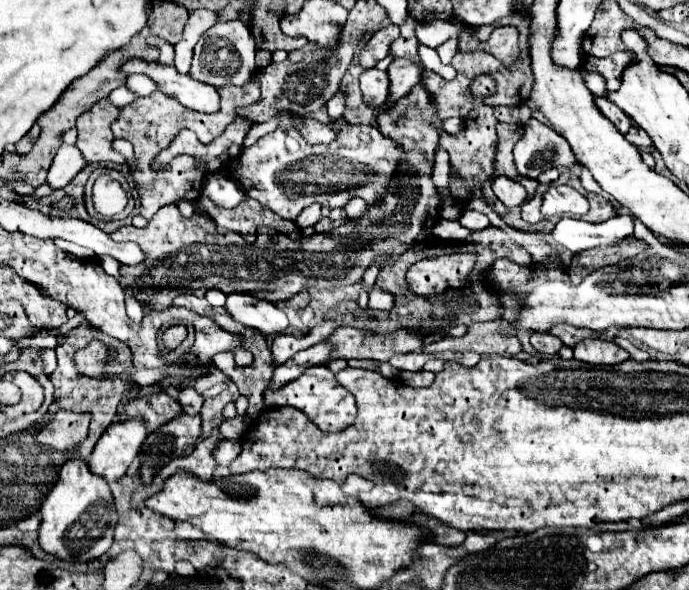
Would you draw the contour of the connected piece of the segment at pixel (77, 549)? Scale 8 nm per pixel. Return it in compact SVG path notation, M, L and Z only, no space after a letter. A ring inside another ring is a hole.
M69 459L59 471L59 479L45 503L41 505L41 527L39 543L47 553L61 559L87 561L101 557L113 541L113 531L117 525L115 499L107 481L101 475L91 475L85 459Z

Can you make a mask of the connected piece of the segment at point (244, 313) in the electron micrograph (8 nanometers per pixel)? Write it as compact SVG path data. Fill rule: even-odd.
M227 293L225 309L237 323L257 329L265 337L275 337L279 333L285 333L285 329L289 327L285 313L277 305L253 297L249 293Z

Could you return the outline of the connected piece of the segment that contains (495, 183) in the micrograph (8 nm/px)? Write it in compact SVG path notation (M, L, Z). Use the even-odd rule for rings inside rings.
M500 176L495 179L489 179L493 193L506 207L520 206L527 197L526 190L518 182L513 179L507 179L505 176Z

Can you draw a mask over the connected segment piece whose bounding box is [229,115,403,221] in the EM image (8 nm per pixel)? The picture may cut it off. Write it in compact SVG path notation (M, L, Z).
M287 115L273 133L261 137L253 147L243 149L235 157L229 177L235 179L249 197L259 199L261 205L277 215L295 221L301 209L313 203L321 203L327 209L345 207L355 197L361 197L367 205L383 203L389 181L381 181L381 171L397 171L399 155L403 155L403 147L391 143L391 139L373 125L343 123L329 145L309 145Z

